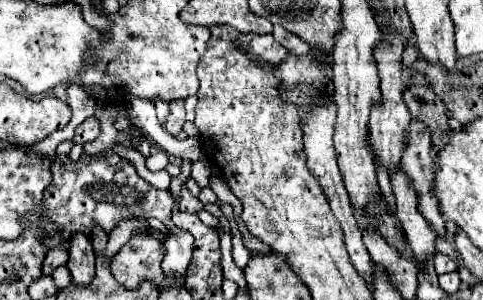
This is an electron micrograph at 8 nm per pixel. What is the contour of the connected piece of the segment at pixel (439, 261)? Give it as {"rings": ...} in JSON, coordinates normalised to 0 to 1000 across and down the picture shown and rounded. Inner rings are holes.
{"rings":[[[913,843],[901,850],[901,903],[905,903],[909,917],[934,910],[934,903],[942,903],[942,897],[946,897],[946,877],[942,877],[938,863],[930,863],[925,850],[913,850]]]}

